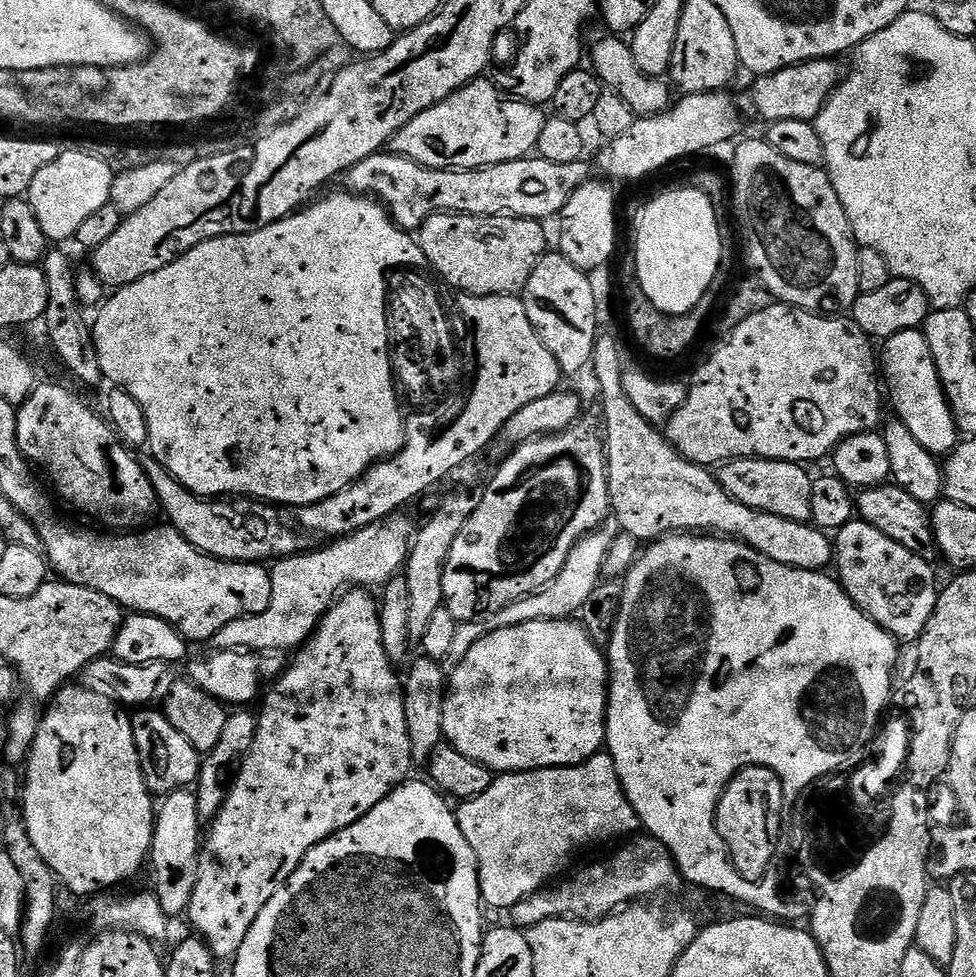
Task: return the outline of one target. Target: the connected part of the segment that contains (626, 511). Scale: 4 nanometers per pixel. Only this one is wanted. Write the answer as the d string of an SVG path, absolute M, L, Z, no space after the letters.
M597 335L596 349L592 352L590 372L596 375L596 384L600 387L600 396L604 399L604 416L608 421L604 424L602 439L604 441L604 459L608 461L608 502L611 515L621 529L624 528L636 540L655 542L662 536L684 534L689 530L703 530L708 534L719 534L729 538L739 538L745 544L751 544L754 550L774 558L774 562L785 564L791 568L801 568L807 572L824 572L833 563L834 544L829 533L809 522L794 522L790 518L778 518L774 514L766 514L754 510L750 506L742 506L720 485L719 479L712 476L703 464L695 464L681 456L669 442L667 435L657 425L648 424L634 406L630 406L630 398L626 398L626 390L622 390L622 374L625 361L620 361L620 348L612 336Z

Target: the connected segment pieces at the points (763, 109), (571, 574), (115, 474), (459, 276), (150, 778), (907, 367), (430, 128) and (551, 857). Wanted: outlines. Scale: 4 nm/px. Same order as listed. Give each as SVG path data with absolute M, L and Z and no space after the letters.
M835 59L807 60L804 64L795 64L789 68L783 68L772 73L771 76L756 76L752 84L752 104L756 107L758 115L764 122L773 120L810 120L815 121L818 113L826 106L826 102L832 97L832 91L840 85L842 71Z
M605 522L596 529L595 532L588 532L570 550L566 558L566 566L556 578L538 592L533 592L531 596L524 596L516 600L513 604L507 604L502 610L490 612L487 616L481 616L479 620L465 620L457 623L454 630L454 643L450 646L450 654L447 658L449 665L455 666L470 654L470 646L474 646L476 640L483 638L488 632L493 632L499 628L509 628L518 626L522 622L538 622L539 620L567 620L575 617L579 613L580 607L594 594L594 590L602 583L600 576L604 572L604 563L608 560L608 551L612 548L612 543L616 540L618 528L615 523Z
M37 383L26 402L19 405L14 421L18 450L29 465L35 466L41 473L48 475L56 492L68 504L73 504L80 512L93 516L100 525L108 530L132 530L143 525L152 508L157 507L154 486L146 478L139 459L122 443L111 424L103 415L100 416L79 396L60 384Z
M436 212L433 216L428 216L426 222L418 229L418 243L424 256L430 262L430 266L439 274L447 287L466 290L475 296L514 296L523 293L530 282L530 274L534 274L534 266L538 266L538 262L549 251L550 245L548 245L548 236L544 233L544 227L545 225L539 220L521 216L466 216L459 212Z
M140 710L132 716L132 729L134 730L134 746L138 748L138 758L142 766L142 774L149 792L153 794L167 794L169 792L178 792L195 785L199 778L200 766L202 761L201 753L190 746L190 742L170 722L165 718L163 711L148 712L152 710Z
M911 328L910 330L899 331L898 334L894 334L890 339L883 341L880 348L880 370L887 391L888 388L891 391L888 396L891 407L893 404L896 410L897 419L903 422L914 435L914 438L930 450L932 455L948 455L959 444L960 431L938 378L937 367L934 366L933 352L930 350L930 344L926 341L924 332L921 329Z
M477 77L460 88L442 102L427 108L416 115L390 141L391 151L395 155L410 158L432 169L474 169L486 165L496 165L502 161L525 159L534 149L541 137L546 114L539 105L528 104L515 97L504 97L495 83L487 77Z
M604 750L570 768L497 775L486 794L459 805L458 819L480 868L481 901L504 910L555 881L575 852L615 836L631 837L641 827L618 778L614 758Z

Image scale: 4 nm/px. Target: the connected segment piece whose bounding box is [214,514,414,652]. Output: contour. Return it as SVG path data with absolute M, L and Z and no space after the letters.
M393 514L386 520L358 530L353 536L333 539L317 552L304 550L295 556L277 559L270 568L272 589L266 610L222 626L214 641L215 647L220 650L234 648L254 652L299 649L316 631L328 609L336 603L338 594L349 586L380 590L401 575L414 535L414 524L402 517Z

